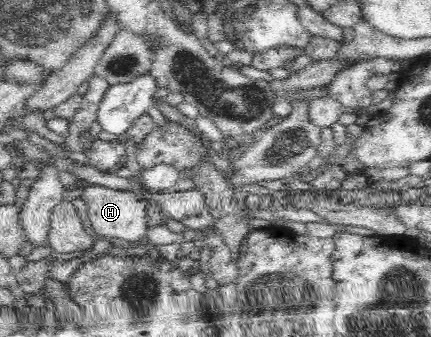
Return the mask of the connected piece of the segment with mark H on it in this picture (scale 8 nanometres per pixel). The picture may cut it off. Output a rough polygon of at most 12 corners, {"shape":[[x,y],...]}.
{"shape":[[91,185],[80,197],[96,234],[140,243],[150,201]]}

